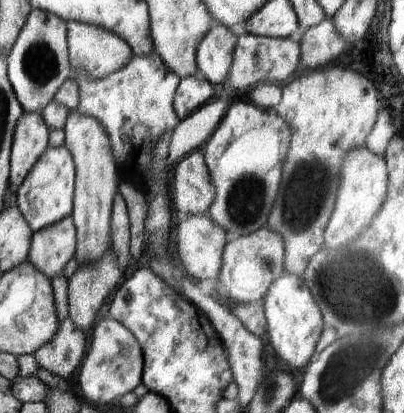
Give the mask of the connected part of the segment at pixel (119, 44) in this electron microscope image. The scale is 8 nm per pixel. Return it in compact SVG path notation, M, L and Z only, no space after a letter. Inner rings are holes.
M77 21L68 23L67 46L71 70L78 72L80 68L84 68L88 78L106 78L108 74L122 70L122 66L126 66L130 62L133 54L120 36L107 32L98 26Z

